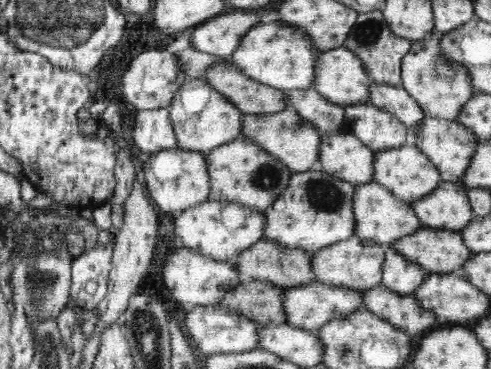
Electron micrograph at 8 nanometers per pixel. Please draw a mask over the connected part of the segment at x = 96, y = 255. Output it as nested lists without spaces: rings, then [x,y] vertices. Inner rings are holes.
[[[109,242],[105,246],[96,243],[93,248],[79,255],[72,262],[72,284],[70,287],[70,298],[73,304],[81,310],[93,310],[104,299],[109,286],[109,271],[111,270],[111,259],[113,243]]]

